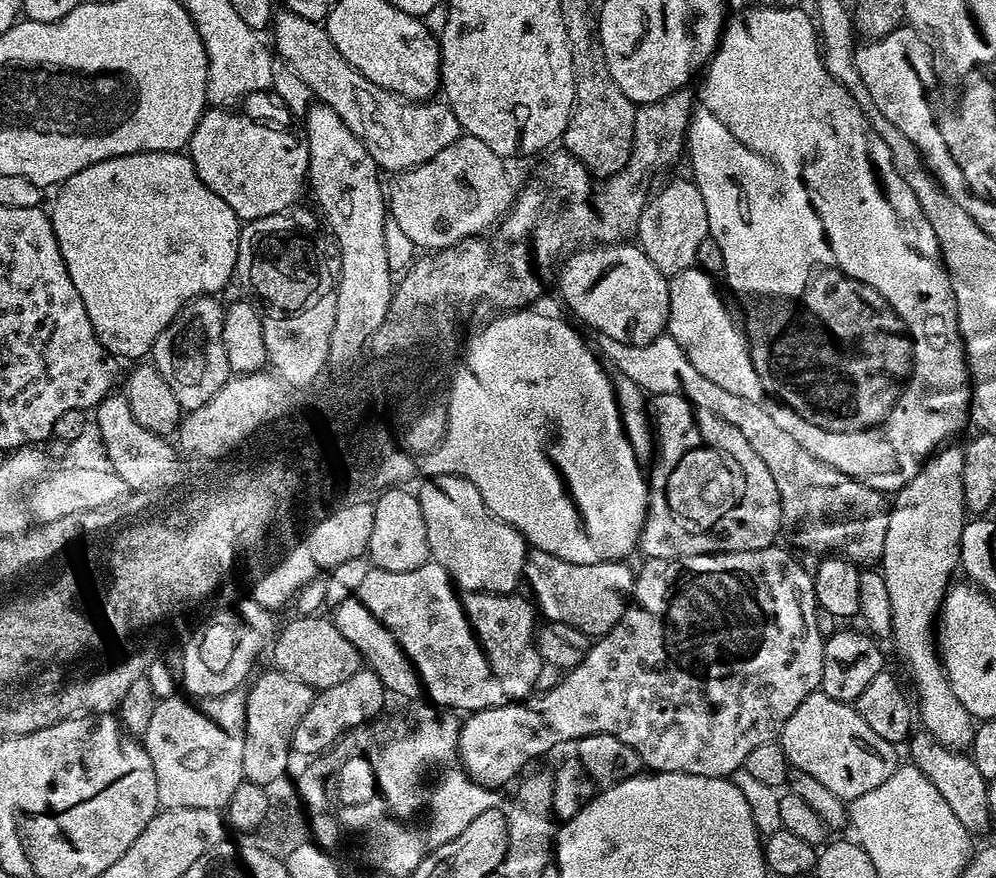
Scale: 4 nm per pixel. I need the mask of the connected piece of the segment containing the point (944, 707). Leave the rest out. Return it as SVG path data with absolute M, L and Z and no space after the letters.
M944 446L929 459L920 469L918 475L911 482L895 493L894 503L888 514L888 530L886 532L886 546L882 557L882 573L885 578L887 591L890 594L892 606L892 635L891 643L896 643L896 652L904 659L908 672L912 675L912 684L916 687L918 704L918 720L922 723L923 731L933 736L939 744L948 748L964 750L972 743L974 731L974 717L968 713L966 706L958 702L958 694L948 681L948 674L944 669L944 661L938 647L938 636L934 629L938 624L940 609L944 607L944 595L953 583L952 575L960 568L960 543L962 530L966 523L966 509L964 507L964 449L948 448Z

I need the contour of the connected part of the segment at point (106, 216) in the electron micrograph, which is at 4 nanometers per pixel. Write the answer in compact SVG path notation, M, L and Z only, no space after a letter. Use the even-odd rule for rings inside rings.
M183 151L139 152L138 154L115 156L78 170L78 174L74 174L59 185L57 192L60 193L57 194L52 208L50 207L52 229L56 235L58 246L62 250L62 258L66 270L70 274L70 282L74 282L74 287L77 288L78 294L82 298L82 306L86 306L88 321L90 326L94 326L94 334L98 338L98 342L102 342L102 346L107 352L117 358L129 356L132 362L136 362L147 357L152 351L152 343L158 338L158 334L162 334L162 330L166 330L166 326L172 321L174 314L178 314L178 310L187 300L193 300L196 296L220 294L220 291L227 286L228 279L230 281L233 279L242 222L234 214L234 210L230 210L230 206L226 206L226 202L222 202L222 198L218 198L218 194L214 194L214 190L207 188L202 182L202 178L198 178L196 167L192 165L192 157Z

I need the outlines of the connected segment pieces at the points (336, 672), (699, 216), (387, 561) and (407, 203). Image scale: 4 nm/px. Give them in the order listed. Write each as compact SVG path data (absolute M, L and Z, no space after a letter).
M300 614L288 625L281 627L274 637L270 648L275 671L290 674L290 678L298 678L298 682L306 682L314 690L338 686L338 682L350 678L350 674L358 674L362 666L360 652L342 635L342 630L324 614Z
M685 178L672 180L660 189L657 187L649 195L641 212L635 235L638 237L638 247L644 251L646 258L650 258L650 262L654 262L654 266L658 266L663 276L671 278L693 267L698 246L709 239L706 202L702 202L702 194L695 182Z
M404 486L385 488L374 500L374 526L370 529L367 559L372 568L390 570L394 574L406 574L406 570L418 570L418 566L429 563L426 522L422 518L422 506L415 491L407 492Z
M461 134L453 144L446 146L426 162L399 173L386 192L386 208L390 219L398 224L420 250L437 250L459 245L469 238L476 238L479 232L491 229L512 207L514 187L508 181L508 172L504 169L505 161L486 142L478 138Z

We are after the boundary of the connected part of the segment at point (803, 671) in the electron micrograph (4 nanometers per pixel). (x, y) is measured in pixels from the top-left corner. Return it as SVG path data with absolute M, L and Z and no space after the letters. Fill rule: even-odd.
M773 546L745 552L715 552L669 560L666 558L645 559L640 572L638 568L634 576L634 602L629 603L620 621L589 647L582 662L578 662L578 666L567 669L561 675L564 677L549 692L544 692L541 696L533 694L514 704L503 704L471 713L461 723L458 760L469 778L493 790L503 789L503 784L510 783L511 785L529 767L527 764L531 760L546 755L551 748L556 748L559 744L571 745L590 734L614 734L618 742L626 742L626 746L630 746L630 750L638 754L641 765L645 769L654 772L677 772L678 774L728 778L733 772L741 771L750 750L758 750L758 746L766 746L779 741L790 714L794 714L794 710L798 710L798 706L802 706L802 702L806 702L806 698L810 698L810 694L817 691L822 682L826 637L818 632L817 627L816 581L813 576L806 574L795 555L792 557L786 549L780 547Z

